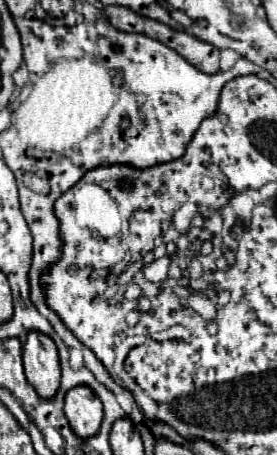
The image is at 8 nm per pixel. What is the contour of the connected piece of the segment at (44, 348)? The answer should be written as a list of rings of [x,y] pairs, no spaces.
[[[29,331],[23,339],[23,365],[27,381],[41,397],[53,397],[59,389],[61,369],[53,339],[39,331]]]

